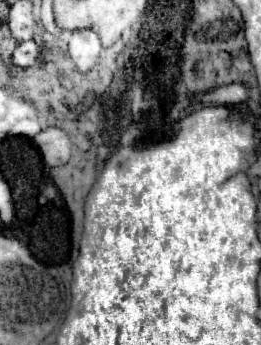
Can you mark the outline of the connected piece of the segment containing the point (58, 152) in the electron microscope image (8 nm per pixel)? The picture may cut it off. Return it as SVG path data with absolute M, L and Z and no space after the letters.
M56 127L44 129L38 135L34 135L34 143L38 145L44 157L44 163L48 167L58 167L58 165L68 163L72 145L70 145L68 135L62 129L56 129Z

